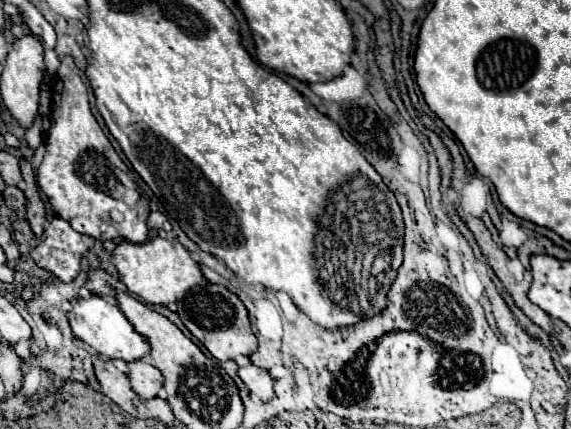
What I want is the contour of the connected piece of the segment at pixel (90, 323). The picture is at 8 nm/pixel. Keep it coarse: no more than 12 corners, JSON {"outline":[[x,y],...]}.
{"outline":[[114,297],[74,300],[72,332],[98,354],[136,362],[148,342]]}

